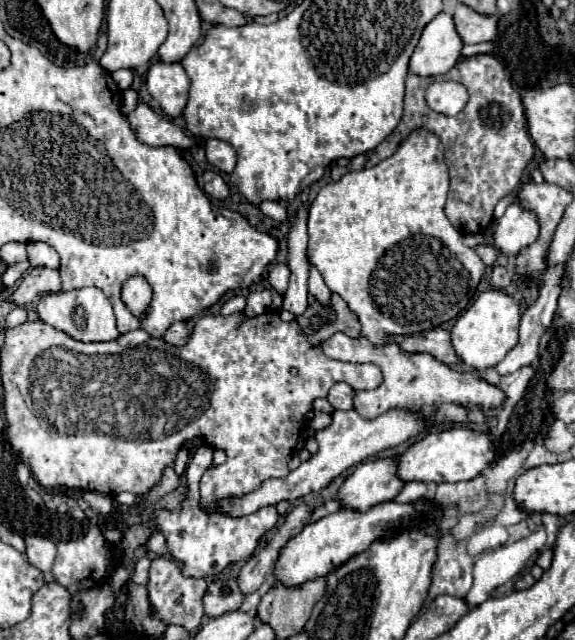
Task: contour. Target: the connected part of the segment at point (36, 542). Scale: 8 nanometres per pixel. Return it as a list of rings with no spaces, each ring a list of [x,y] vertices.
[[[31,535],[25,537],[25,545],[27,545],[27,559],[33,567],[41,569],[41,571],[49,571],[53,567],[53,559],[55,559],[55,543],[39,537],[39,535]]]

